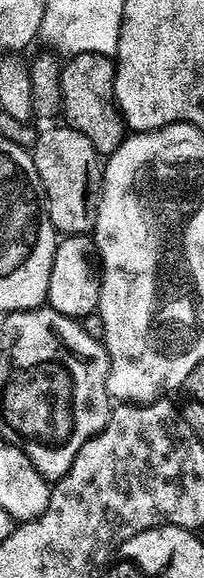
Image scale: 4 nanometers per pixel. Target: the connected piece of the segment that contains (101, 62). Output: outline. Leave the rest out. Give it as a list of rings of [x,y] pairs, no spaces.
[[[81,52],[70,55],[62,68],[62,121],[88,138],[100,156],[113,153],[125,137],[125,124],[115,104],[115,62],[105,54]]]

